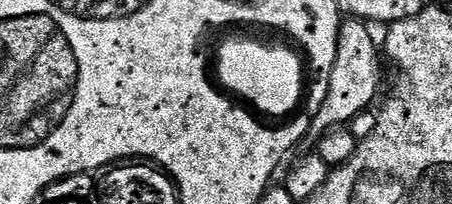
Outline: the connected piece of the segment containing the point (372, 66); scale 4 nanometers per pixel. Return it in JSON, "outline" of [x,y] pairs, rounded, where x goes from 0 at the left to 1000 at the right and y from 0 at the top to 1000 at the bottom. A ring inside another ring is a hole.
{"outline":[[[794,88],[757,103],[746,201],[741,333],[732,353],[732,392],[723,431],[723,490],[715,490],[706,549],[692,564],[692,603],[684,632],[686,662],[717,667],[748,627],[770,623],[790,569],[825,520],[821,510],[843,441],[847,265],[838,240],[836,191],[832,206],[816,147],[823,142]]]}

